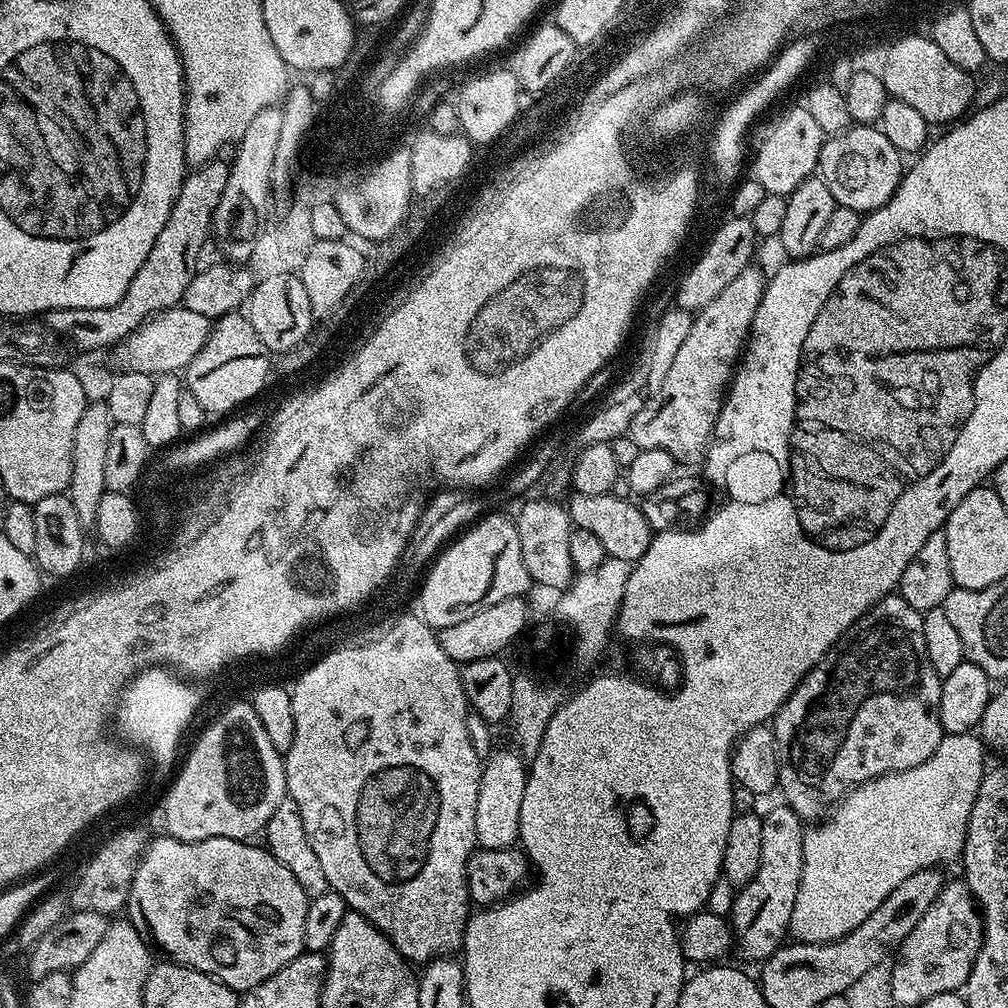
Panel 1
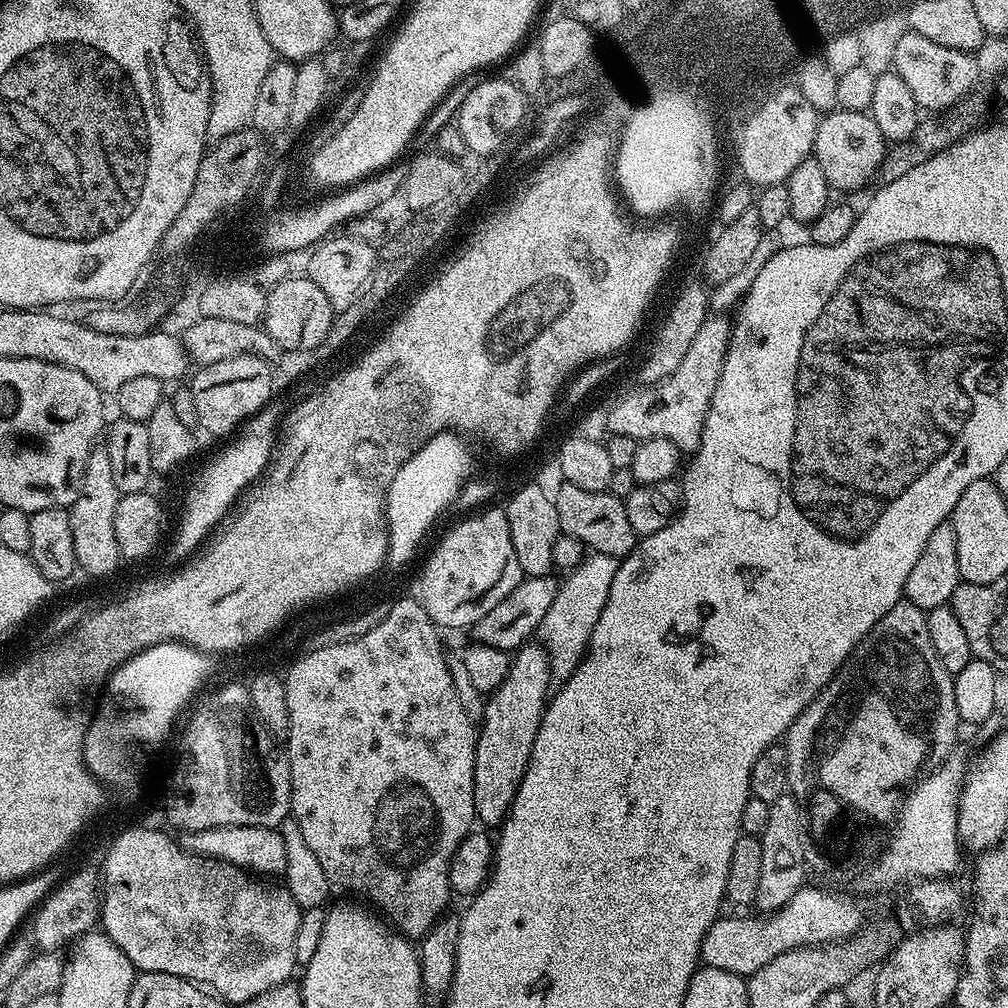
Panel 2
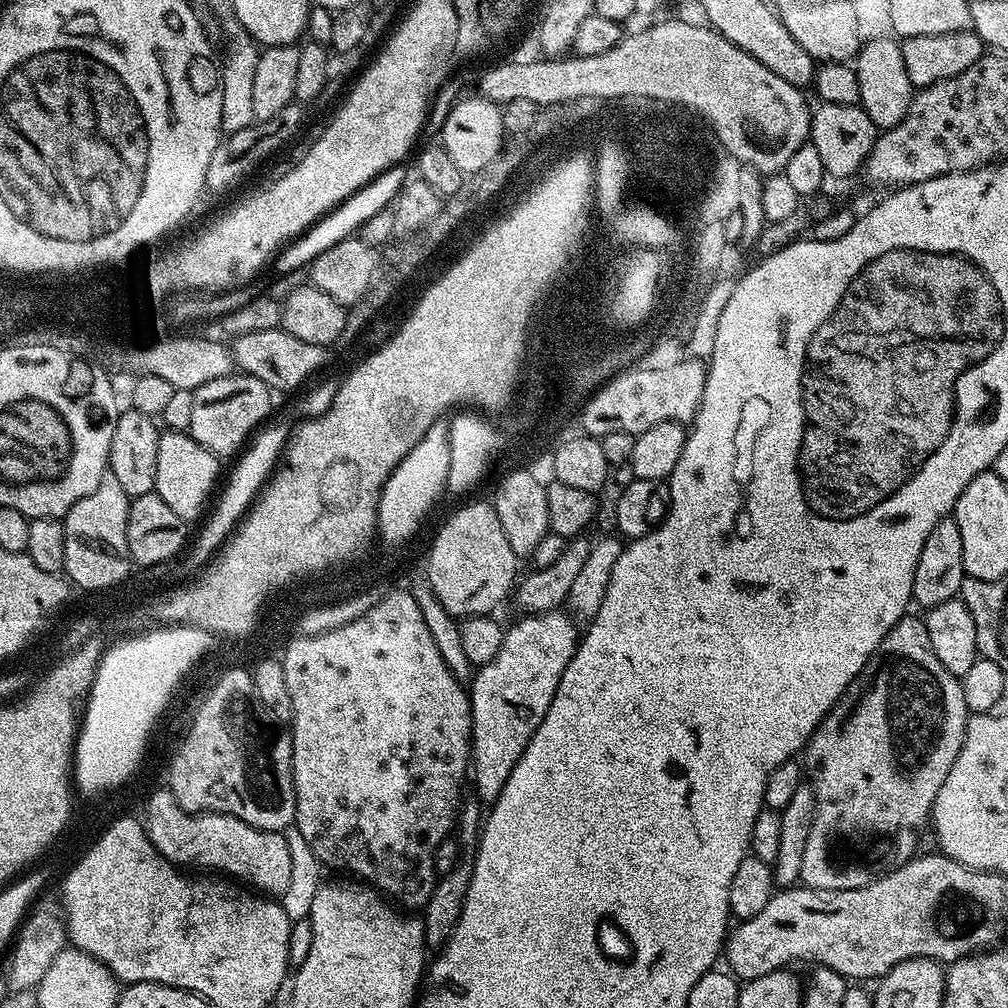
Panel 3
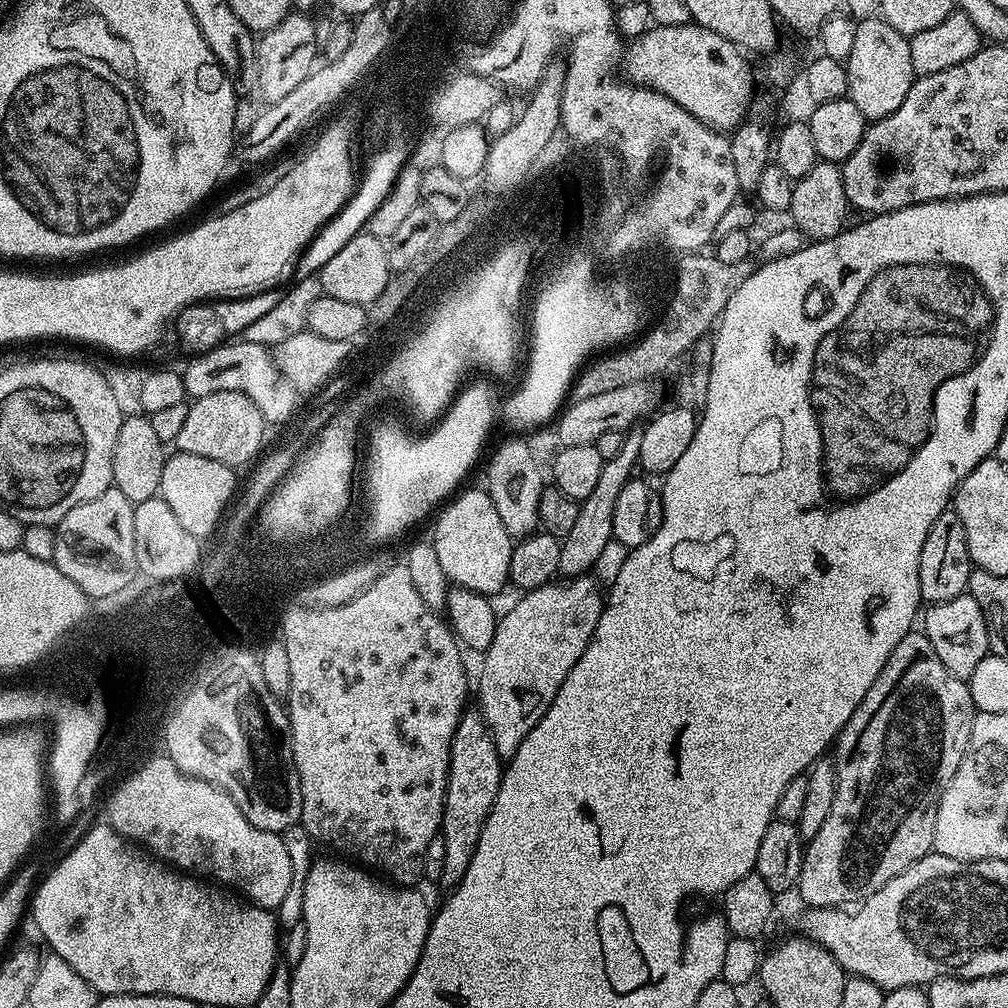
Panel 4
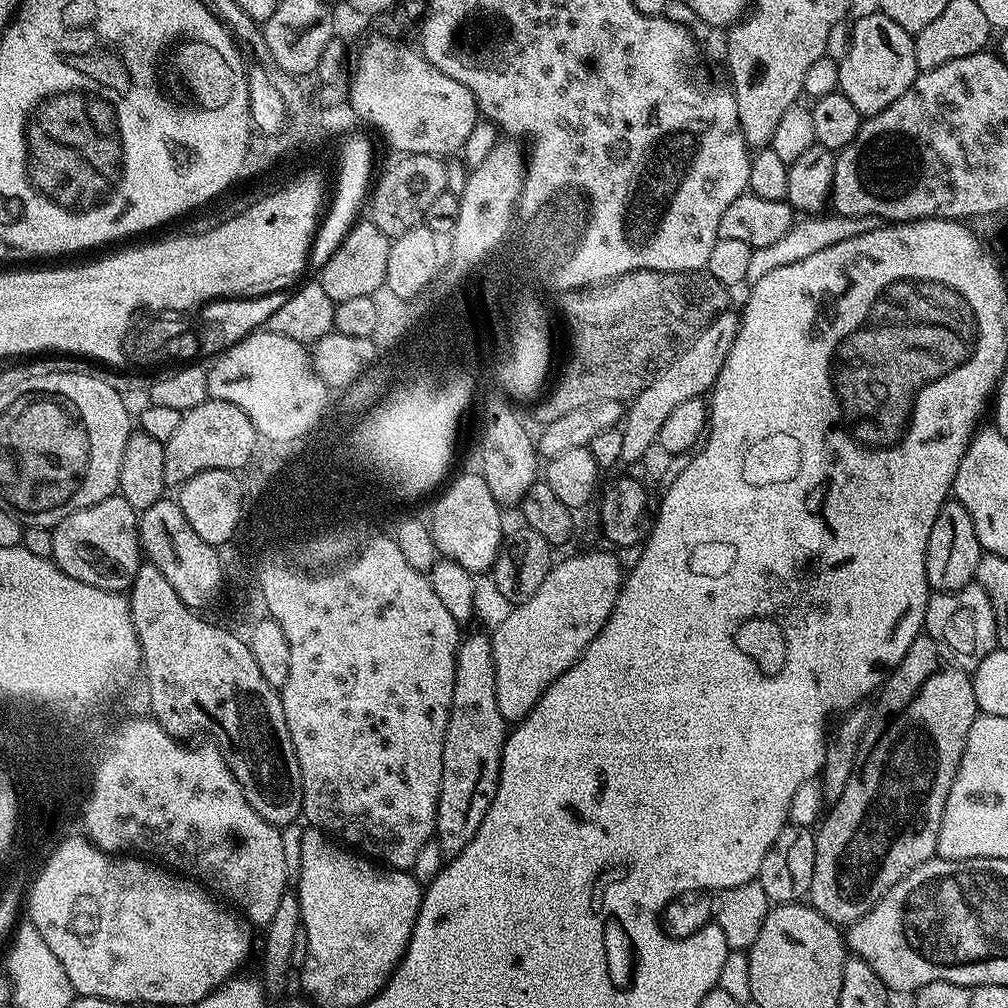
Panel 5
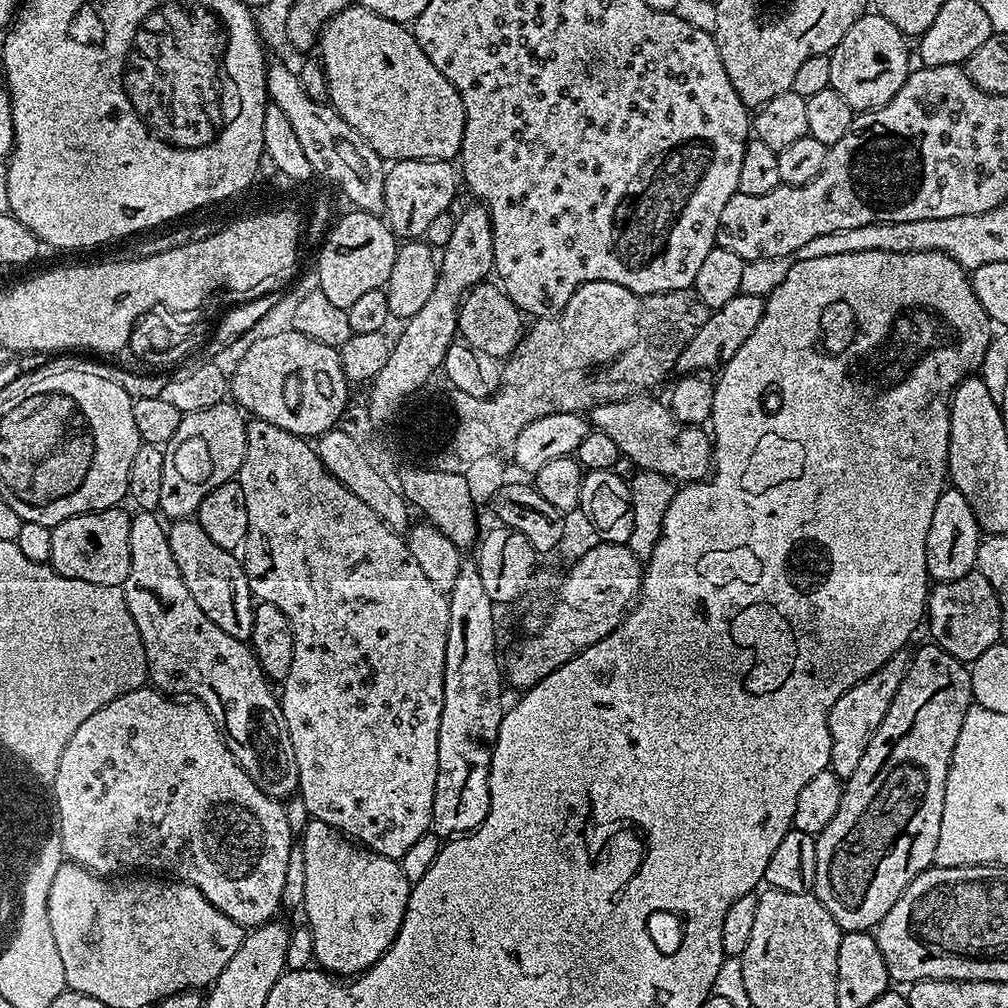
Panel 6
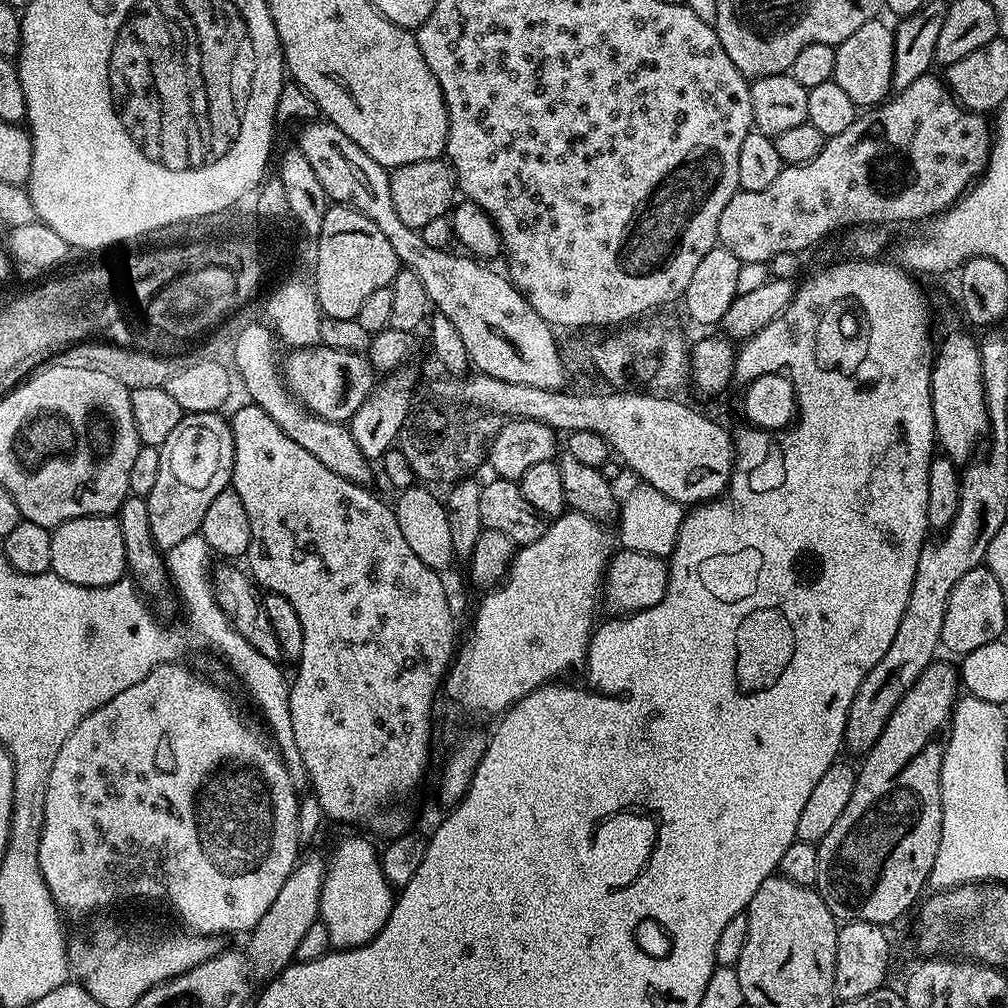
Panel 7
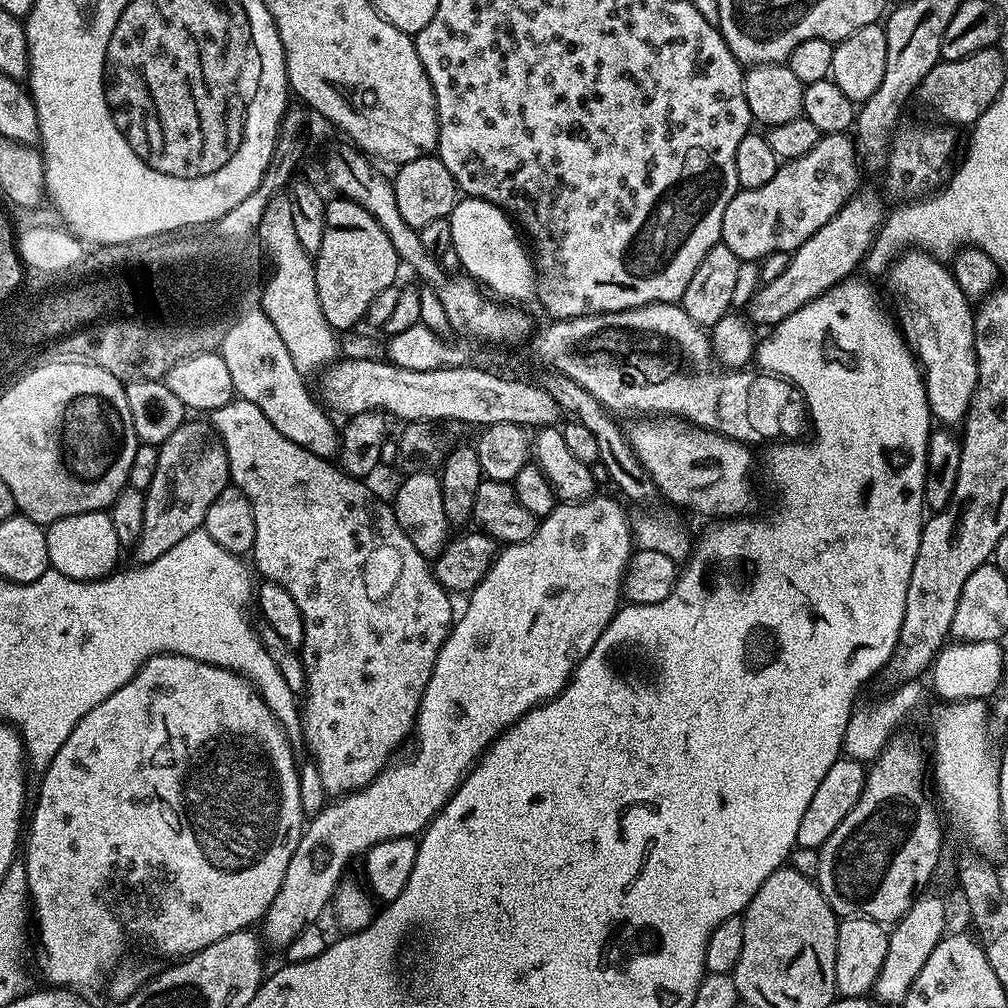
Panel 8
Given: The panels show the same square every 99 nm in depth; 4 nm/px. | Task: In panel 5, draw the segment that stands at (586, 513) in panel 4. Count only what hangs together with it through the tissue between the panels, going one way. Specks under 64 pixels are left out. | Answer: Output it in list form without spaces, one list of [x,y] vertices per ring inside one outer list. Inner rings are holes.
[[[725,310],[718,313],[712,324],[698,333],[692,344],[684,350],[664,370],[633,397],[622,416],[622,454],[620,464],[636,464],[651,448],[657,447],[662,430],[662,422],[681,402],[690,402],[716,387],[716,379],[726,362],[730,346],[740,329],[740,312]]]

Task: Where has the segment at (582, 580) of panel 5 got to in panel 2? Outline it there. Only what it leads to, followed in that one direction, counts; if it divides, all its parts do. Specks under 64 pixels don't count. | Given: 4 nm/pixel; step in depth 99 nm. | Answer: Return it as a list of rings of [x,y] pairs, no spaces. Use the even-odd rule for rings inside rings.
[[[536,642],[517,648],[508,665],[506,678],[487,697],[484,718],[478,725],[474,754],[474,810],[481,825],[499,826],[508,815],[530,762],[534,738],[540,729],[549,696],[548,649]]]

